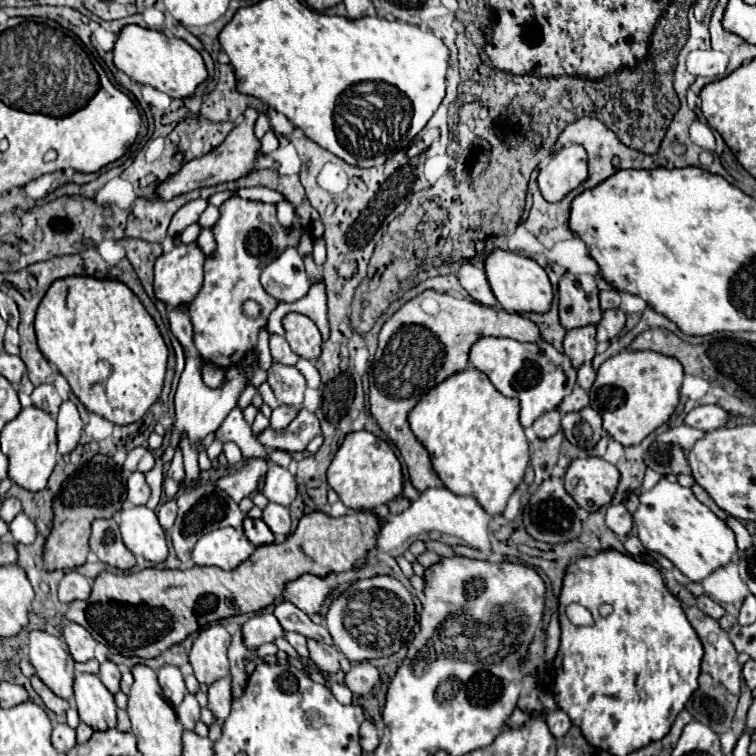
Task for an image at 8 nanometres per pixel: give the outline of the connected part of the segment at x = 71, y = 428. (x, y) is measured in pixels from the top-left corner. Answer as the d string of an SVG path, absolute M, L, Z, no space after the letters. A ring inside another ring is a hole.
M71 400L63 402L57 414L57 444L61 454L69 454L71 450L75 450L75 446L79 444L81 428L83 422L79 418L77 406Z

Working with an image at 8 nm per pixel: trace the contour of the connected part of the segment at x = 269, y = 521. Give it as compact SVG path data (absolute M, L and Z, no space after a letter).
M269 504L263 510L263 522L271 528L273 534L283 534L287 536L291 532L291 518L289 518L289 508L281 504Z

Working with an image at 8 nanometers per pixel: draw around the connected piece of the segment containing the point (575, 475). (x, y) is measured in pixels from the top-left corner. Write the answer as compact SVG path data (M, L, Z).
M597 456L577 458L563 478L567 494L587 512L607 506L619 484L619 470Z

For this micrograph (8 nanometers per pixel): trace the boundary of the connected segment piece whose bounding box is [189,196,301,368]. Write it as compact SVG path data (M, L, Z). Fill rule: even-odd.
M239 196L223 202L219 210L221 218L213 226L217 248L205 260L205 282L189 306L189 316L193 322L193 344L201 358L215 366L229 368L229 364L239 364L257 346L259 330L265 326L271 310L279 304L261 286L261 270L287 246L299 244L301 228L293 224L293 230L285 232L277 222L273 204ZM245 300L255 300L261 306L261 318L249 318L243 312Z

